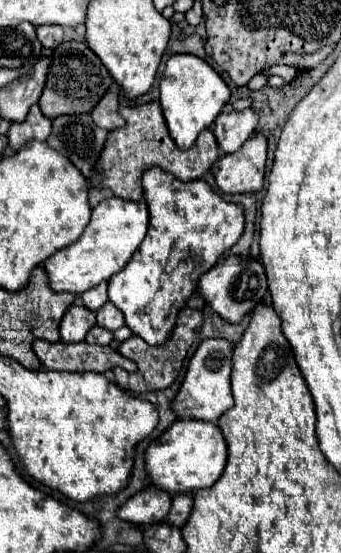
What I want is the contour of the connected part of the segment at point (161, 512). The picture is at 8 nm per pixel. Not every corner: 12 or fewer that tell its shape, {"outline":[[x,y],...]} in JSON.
{"outline":[[145,488],[129,498],[119,518],[147,526],[165,520],[171,494]]}

